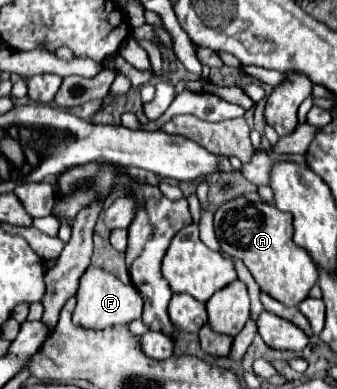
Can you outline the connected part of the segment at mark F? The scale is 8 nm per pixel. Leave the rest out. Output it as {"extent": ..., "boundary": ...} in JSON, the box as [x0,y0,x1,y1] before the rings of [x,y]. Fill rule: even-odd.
{"extent":[72,264,142,330],"boundary":[[[92,264],[86,268],[86,272],[80,278],[80,286],[76,290],[76,308],[72,314],[72,322],[76,326],[98,330],[116,324],[130,324],[140,316],[142,316],[142,298],[132,284],[120,282],[120,278],[116,278],[112,272],[104,268]]]}

